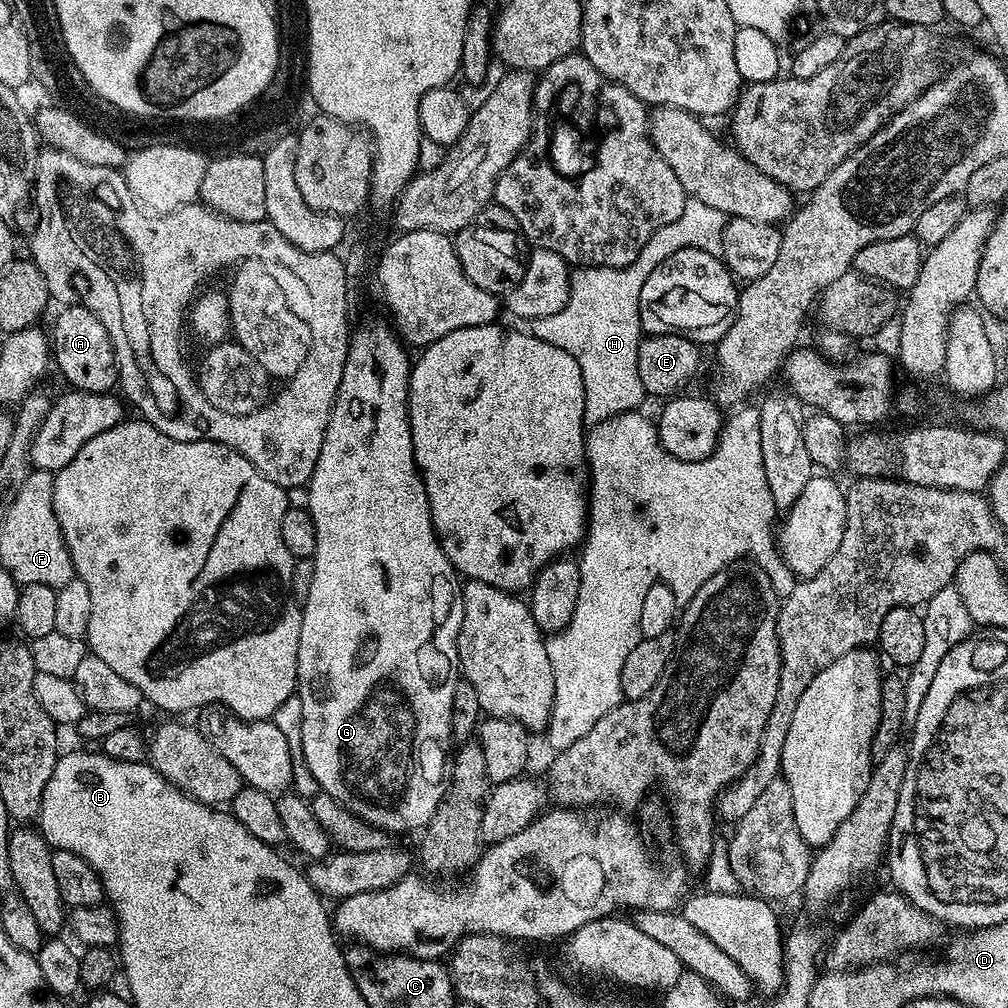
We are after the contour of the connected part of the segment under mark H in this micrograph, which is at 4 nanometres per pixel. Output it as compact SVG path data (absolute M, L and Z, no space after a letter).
M689 198L682 214L674 218L670 226L654 230L650 242L642 246L638 258L634 258L628 267L577 267L571 273L572 290L566 306L562 306L558 314L531 321L530 331L533 336L542 338L542 342L550 342L550 346L566 350L566 354L578 362L584 387L585 425L606 422L606 418L614 418L623 412L635 412L641 407L640 403L646 400L642 378L638 378L638 346L642 339L642 286L646 286L646 278L654 274L663 260L683 248L701 248L720 256L725 223L722 210L714 210L714 206L706 206L706 202Z

